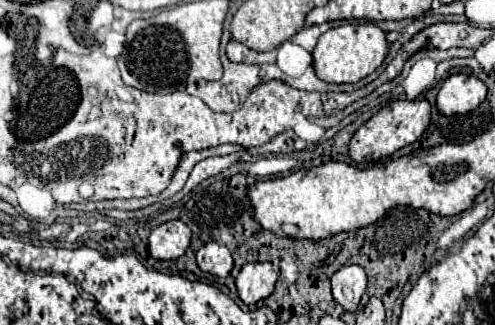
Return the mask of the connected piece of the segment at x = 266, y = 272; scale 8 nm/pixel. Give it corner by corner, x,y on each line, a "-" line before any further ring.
270,262
246,264
236,278
238,294
244,304
256,304
274,292
276,280
278,274
274,272

